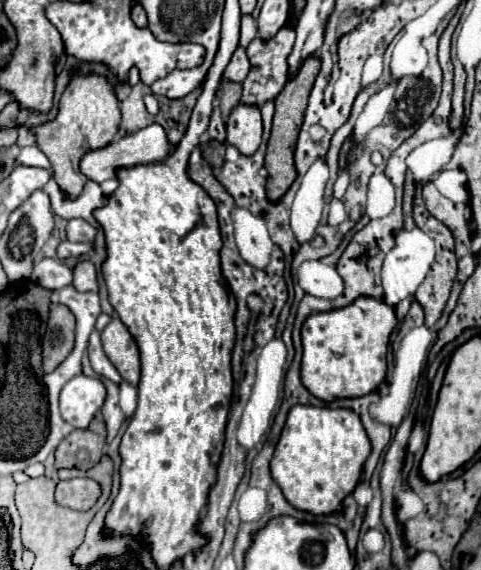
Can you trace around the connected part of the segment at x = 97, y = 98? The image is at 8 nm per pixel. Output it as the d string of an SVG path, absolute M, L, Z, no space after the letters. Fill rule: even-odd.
M71 70L71 80L65 92L61 94L57 116L45 124L31 128L31 132L37 138L37 146L45 152L45 156L51 162L57 184L73 198L81 194L87 182L87 178L79 170L81 156L89 150L107 146L117 136L119 122L121 122L121 112L119 112L115 86L101 74L95 74L95 72L81 74Z

